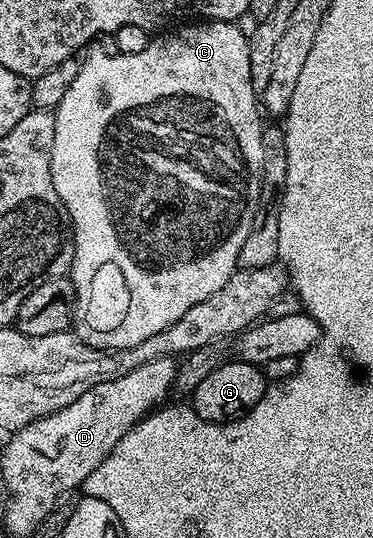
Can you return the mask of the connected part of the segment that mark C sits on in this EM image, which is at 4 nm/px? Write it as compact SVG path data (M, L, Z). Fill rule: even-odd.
M193 21L178 26L181 27L178 31L166 30L161 33L166 35L158 34L150 38L141 53L108 55L105 51L97 51L94 55L84 56L79 77L71 81L67 93L63 93L63 101L59 101L55 109L51 181L55 181L55 193L59 193L61 203L73 223L71 278L75 301L71 327L77 338L87 345L98 347L100 351L127 349L139 345L139 341L147 341L147 337L155 337L155 333L163 333L163 329L175 325L175 321L179 321L179 317L183 317L191 305L199 305L199 301L207 301L211 293L219 293L233 272L238 270L239 249L243 249L243 241L247 241L247 229L251 229L261 192L263 115L259 110L258 92L251 85L249 37L237 26L233 21Z

